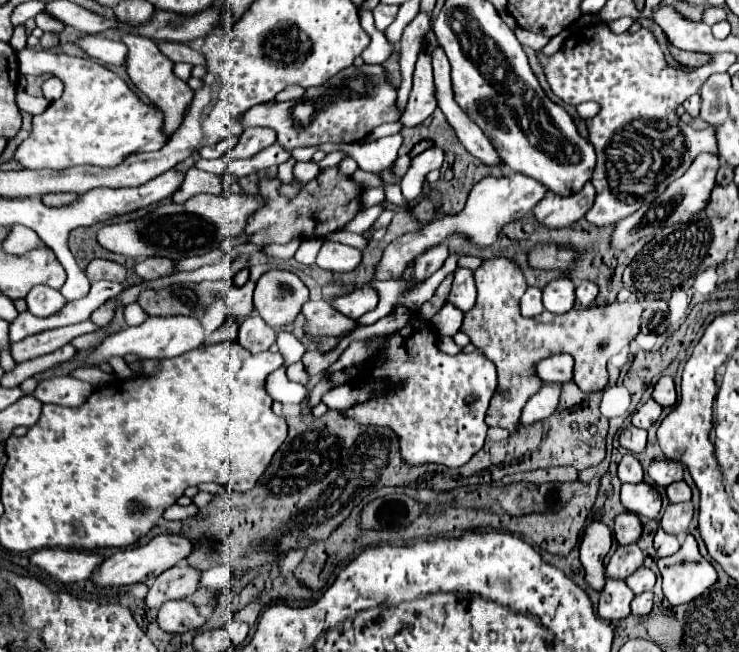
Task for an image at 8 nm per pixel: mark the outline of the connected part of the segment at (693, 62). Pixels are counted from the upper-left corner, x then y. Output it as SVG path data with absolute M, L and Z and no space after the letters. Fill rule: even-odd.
M671 47L671 53L673 53L673 57L675 57L683 67L689 67L689 69L701 67L701 65L705 65L705 63L711 59L711 57L705 55L705 53L687 53L687 51L675 49L675 47Z

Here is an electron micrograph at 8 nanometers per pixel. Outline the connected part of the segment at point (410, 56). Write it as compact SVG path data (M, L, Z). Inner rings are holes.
M419 11L415 15L415 19L405 27L403 37L399 41L399 45L401 45L401 73L403 73L399 99L397 99L399 111L405 109L407 97L411 93L411 75L413 75L415 61L417 61L417 55L421 51L421 45L423 45L423 39L427 33L429 33L429 13Z

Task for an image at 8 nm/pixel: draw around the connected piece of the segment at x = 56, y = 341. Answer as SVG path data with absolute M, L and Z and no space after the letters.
M87 319L87 321L81 321L81 323L77 323L77 325L67 325L67 327L61 327L61 329L43 331L43 333L25 337L25 339L19 341L19 343L13 343L13 345L11 345L11 357L13 357L17 363L23 363L23 361L29 361L29 359L47 355L47 353L63 347L65 343L69 343L69 341L75 339L77 335L93 333L93 331L97 331L97 329L99 329L99 327L95 327L95 325Z

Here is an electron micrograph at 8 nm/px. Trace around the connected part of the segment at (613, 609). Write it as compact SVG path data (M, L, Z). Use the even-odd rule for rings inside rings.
M607 579L603 591L601 591L601 599L599 599L599 615L601 619L607 621L615 621L615 619L625 619L631 611L629 611L629 603L633 601L633 591L627 587L625 581L617 581L617 579Z

